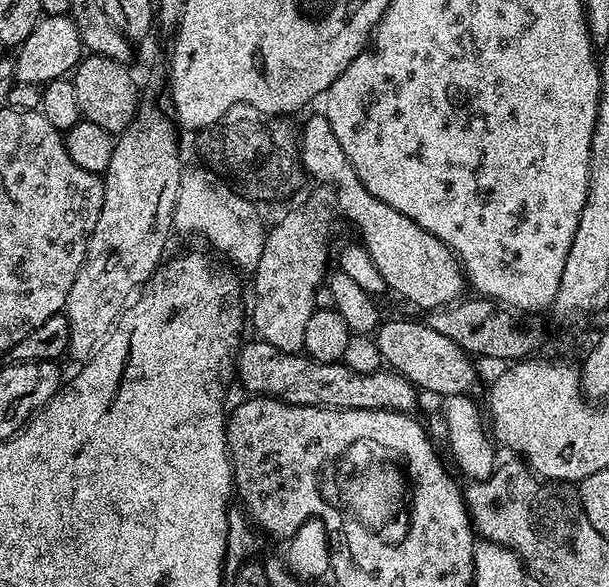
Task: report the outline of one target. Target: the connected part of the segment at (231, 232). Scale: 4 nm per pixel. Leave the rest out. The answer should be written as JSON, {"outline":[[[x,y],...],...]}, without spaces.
{"outline":[[[187,166],[180,177],[173,230],[177,234],[179,231],[182,235],[199,235],[200,238],[207,239],[215,247],[213,250],[229,260],[239,272],[253,272],[260,261],[260,253],[264,253],[267,232],[258,216],[259,208],[251,200],[239,195],[229,183],[219,179],[209,167],[197,166]]]}

